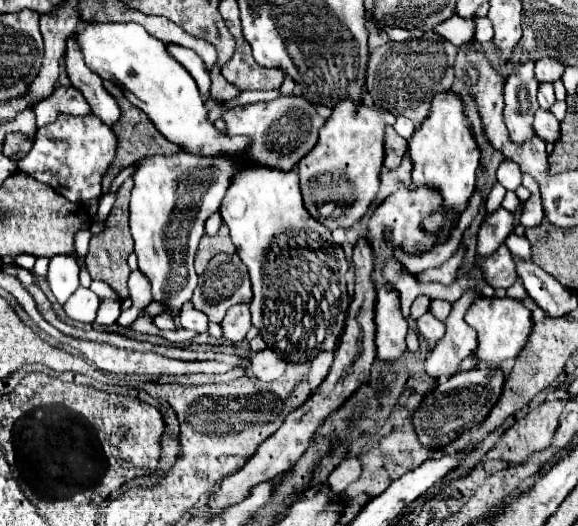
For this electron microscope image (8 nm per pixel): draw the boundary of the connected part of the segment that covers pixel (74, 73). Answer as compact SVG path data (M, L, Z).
M74 34L68 36L64 64L72 86L84 94L86 102L92 108L92 114L96 114L106 126L112 126L114 122L118 122L120 108L116 100L104 90L102 78L90 72L90 68L86 68L86 62L82 60L82 52L78 52L78 44L74 44Z

